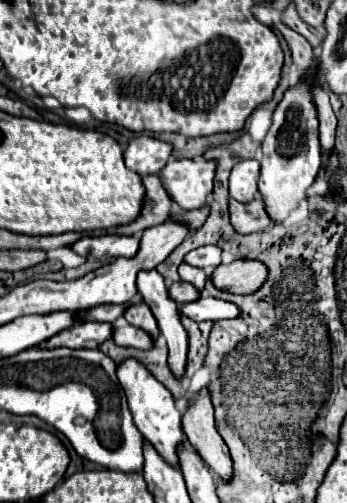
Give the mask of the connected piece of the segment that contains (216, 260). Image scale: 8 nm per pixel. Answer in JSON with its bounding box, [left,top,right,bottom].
[185,245,221,269]

